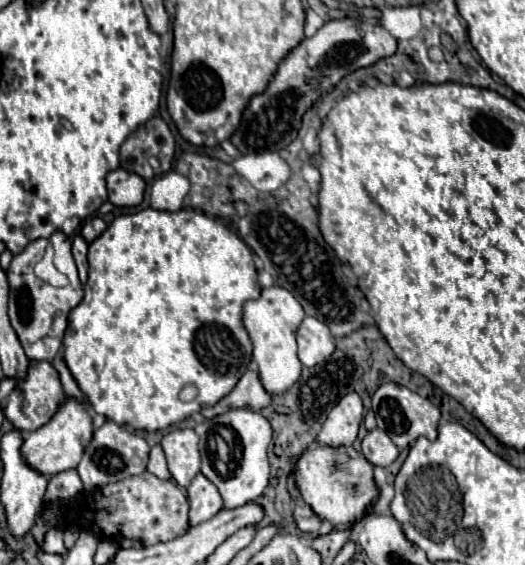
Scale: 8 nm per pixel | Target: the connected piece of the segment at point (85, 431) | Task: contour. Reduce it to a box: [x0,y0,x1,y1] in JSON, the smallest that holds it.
[21,397,93,475]

